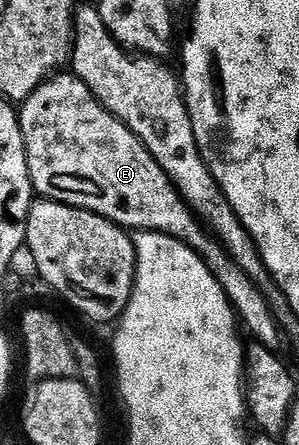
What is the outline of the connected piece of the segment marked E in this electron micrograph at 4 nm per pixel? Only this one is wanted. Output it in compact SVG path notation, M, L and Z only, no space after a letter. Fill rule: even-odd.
M71 72L57 73L41 83L37 90L23 101L18 113L22 136L26 140L30 180L41 199L94 212L129 232L153 230L159 234L172 234L178 240L182 240L204 259L210 272L214 272L230 304L236 309L237 319L247 331L250 330L255 337L253 339L271 350L279 351L280 346L283 347L283 331L260 290L226 253L219 241L209 236L188 204L180 197L180 191L176 189L175 184L166 176L166 172L162 172L162 168L158 168L154 156L146 152L138 136L134 136L134 132L130 132L130 128L126 128L126 124L119 122L109 110L102 108L100 101L92 95L90 88L86 88L86 84L82 84L82 80L78 80Z

